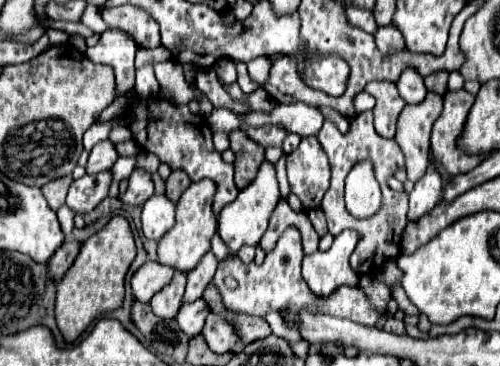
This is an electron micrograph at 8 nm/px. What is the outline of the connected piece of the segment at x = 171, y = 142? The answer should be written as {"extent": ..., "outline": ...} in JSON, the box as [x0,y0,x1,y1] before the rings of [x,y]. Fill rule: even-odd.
{"extent":[114,100,238,216],"outline":[[[130,100],[114,118],[126,118],[128,128],[136,144],[158,156],[162,164],[168,164],[172,170],[182,170],[188,174],[192,182],[210,178],[216,184],[216,194],[212,200],[212,210],[218,216],[220,210],[230,204],[238,196],[238,188],[234,184],[234,166],[222,160],[222,154],[212,144],[212,130],[202,116],[194,116],[188,106],[176,106],[172,102],[166,104],[148,104],[146,100]]]}

